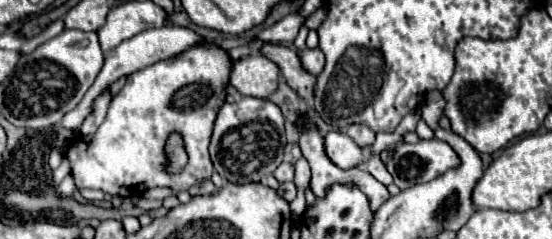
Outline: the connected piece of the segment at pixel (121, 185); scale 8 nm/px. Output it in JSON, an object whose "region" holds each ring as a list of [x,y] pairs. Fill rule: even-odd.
{"region":[[[204,43],[128,75],[124,87],[112,97],[106,119],[98,127],[98,131],[88,137],[76,137],[64,153],[70,163],[70,175],[76,187],[100,189],[104,193],[118,195],[118,197],[136,197],[150,187],[170,187],[172,191],[182,191],[182,189],[190,189],[192,185],[198,185],[202,179],[210,179],[214,167],[210,163],[208,143],[210,143],[218,109],[226,99],[224,89],[228,85],[230,67],[232,67],[232,61],[226,55],[226,51],[210,43]],[[172,133],[182,135],[182,143],[188,153],[188,163],[180,173],[168,171],[170,161],[166,155],[166,137]]]}

